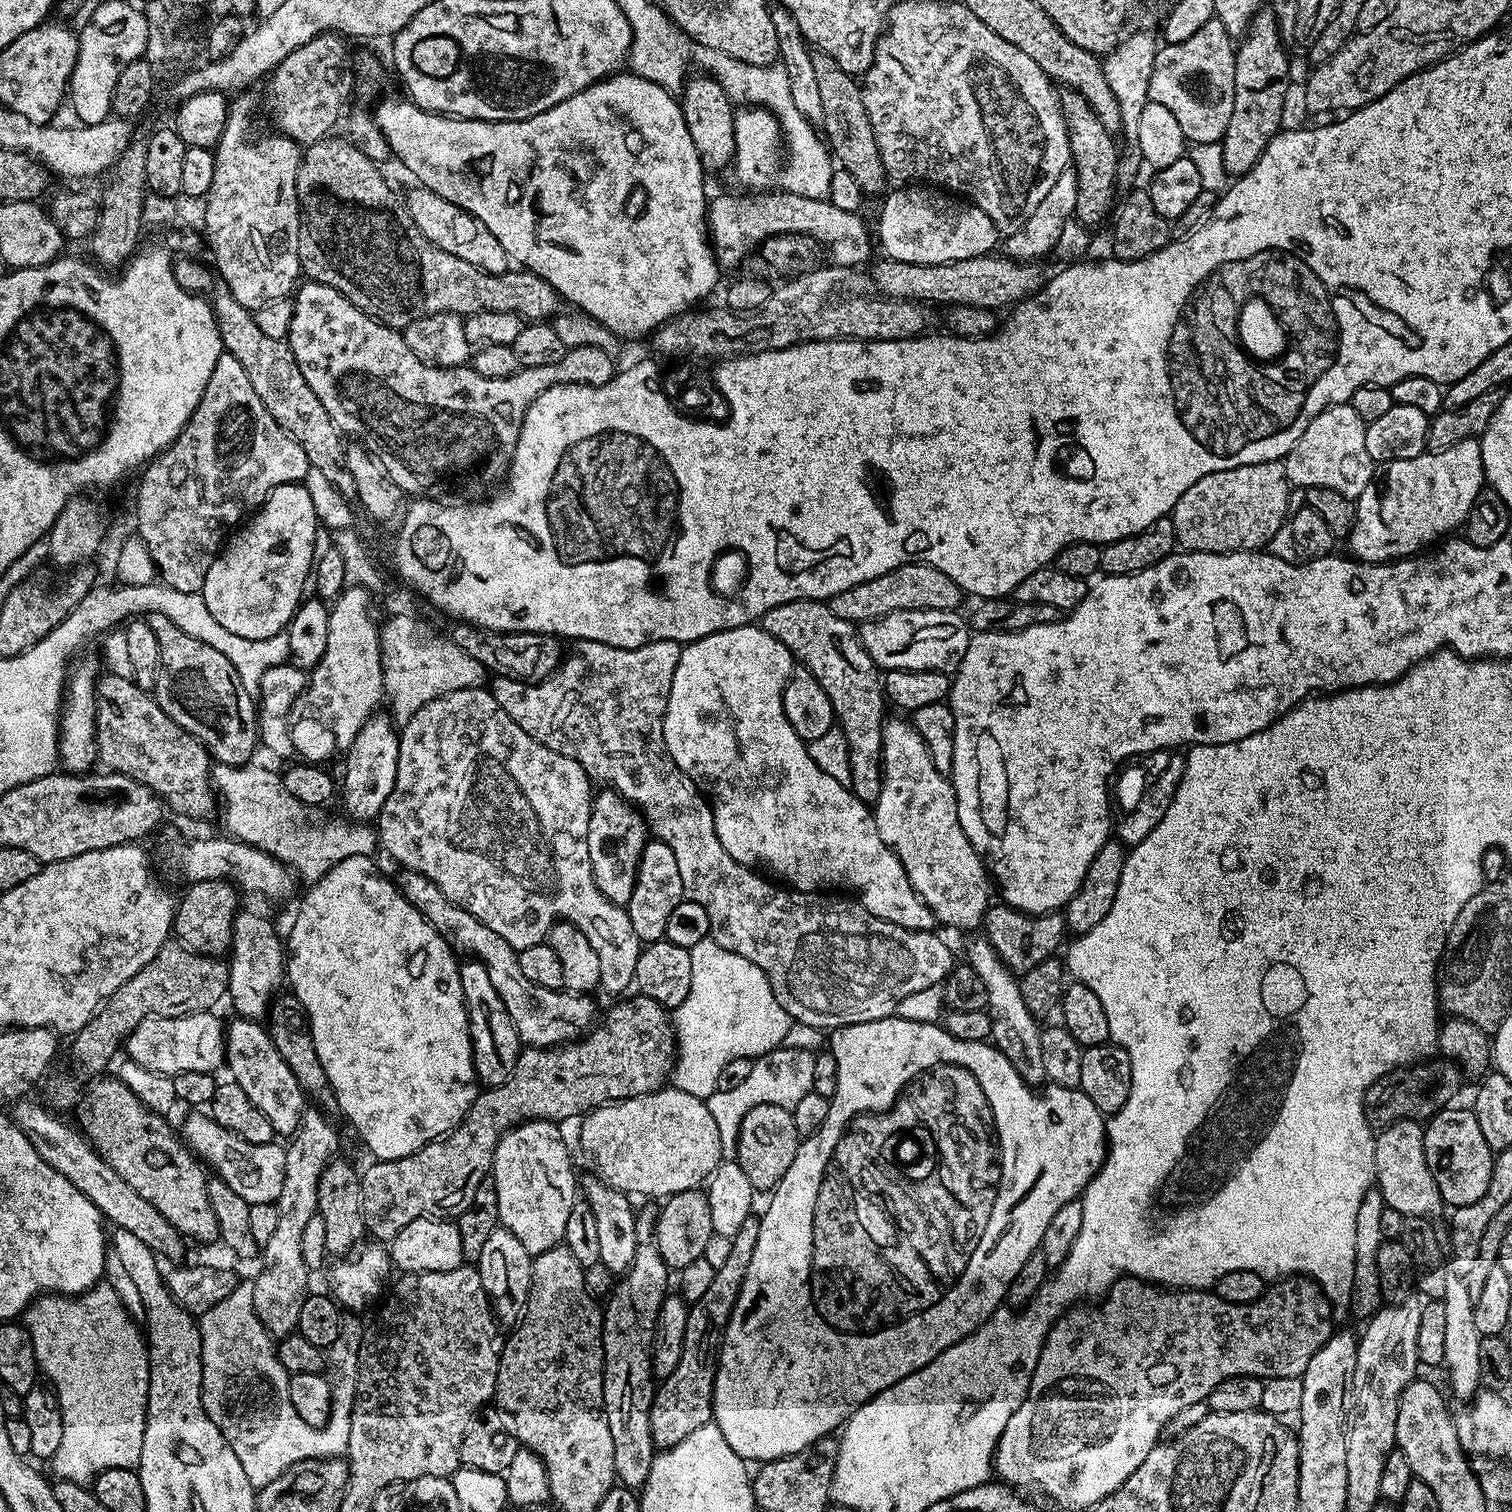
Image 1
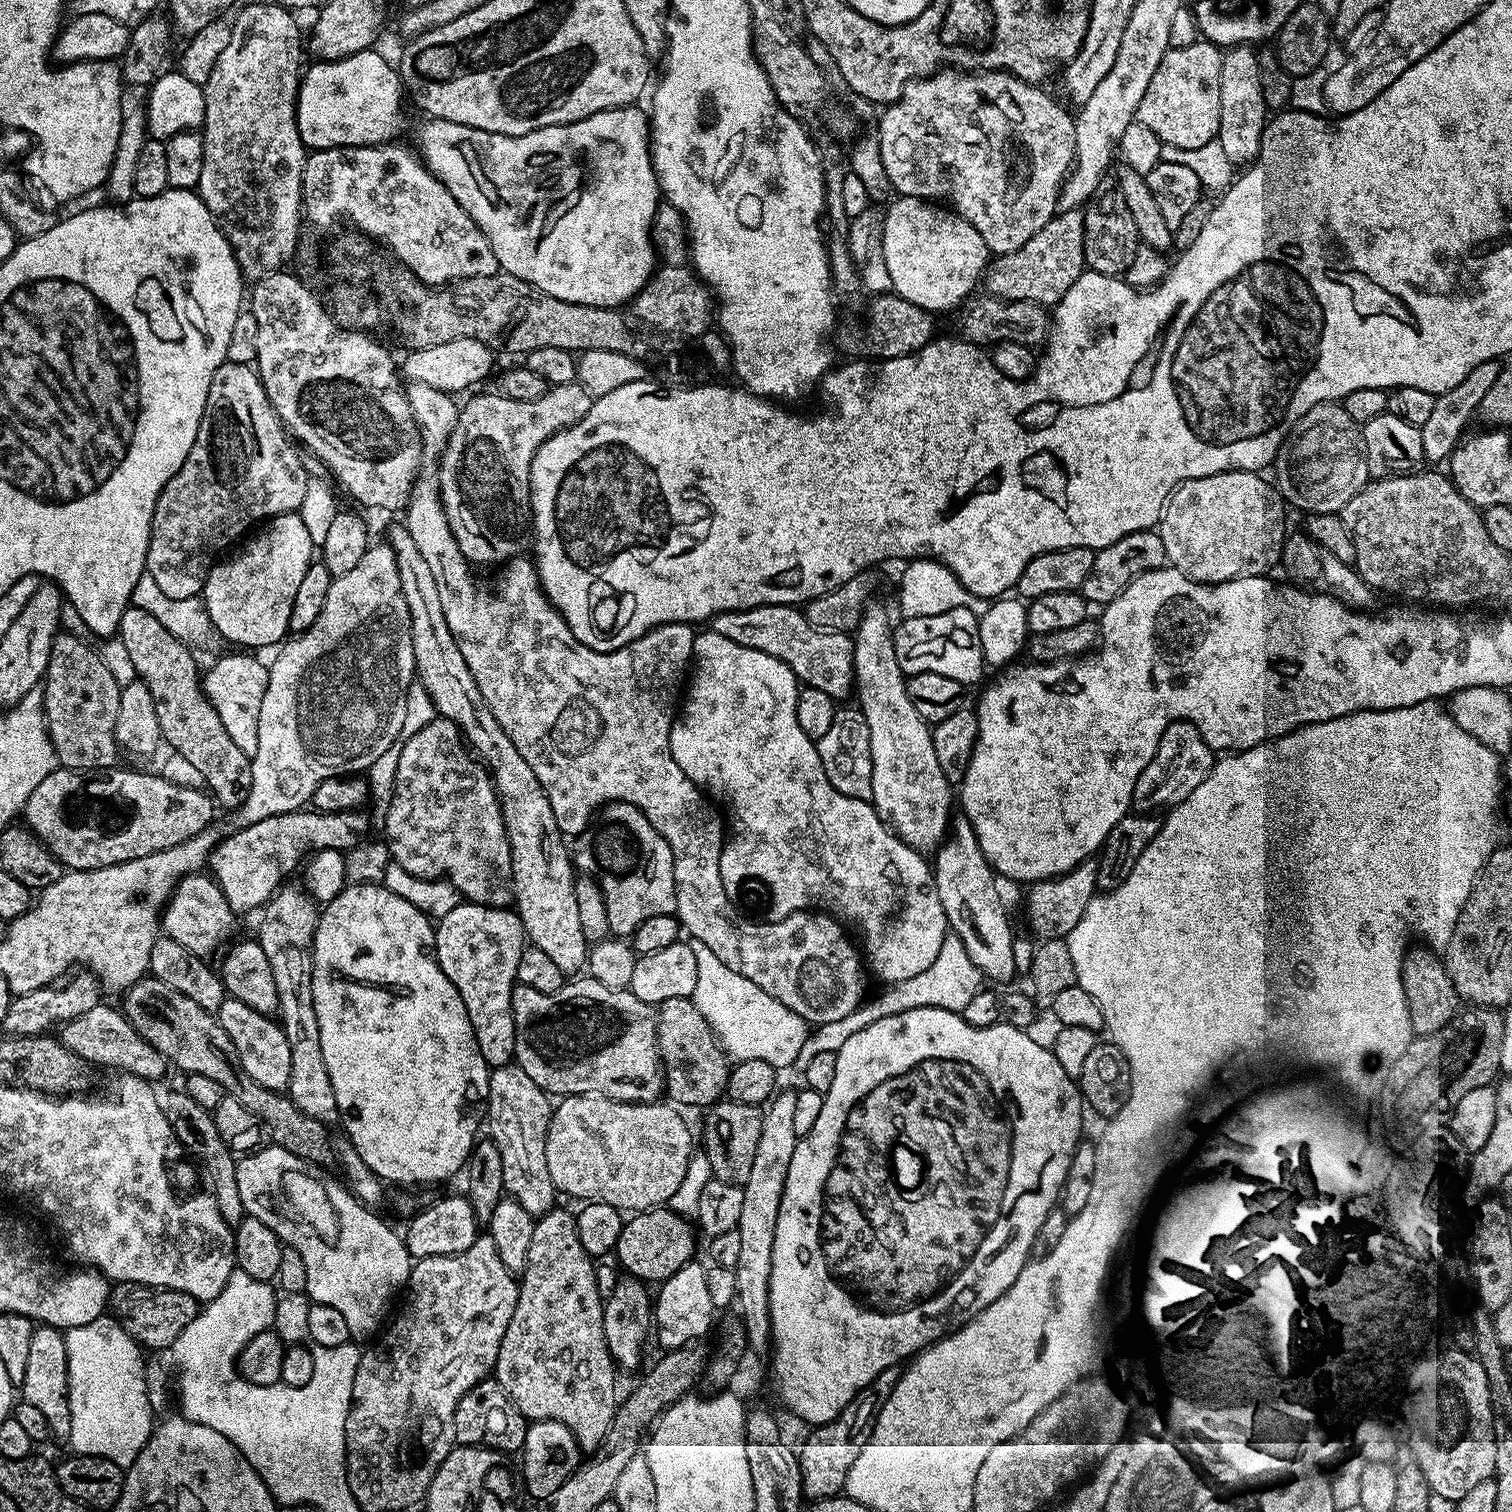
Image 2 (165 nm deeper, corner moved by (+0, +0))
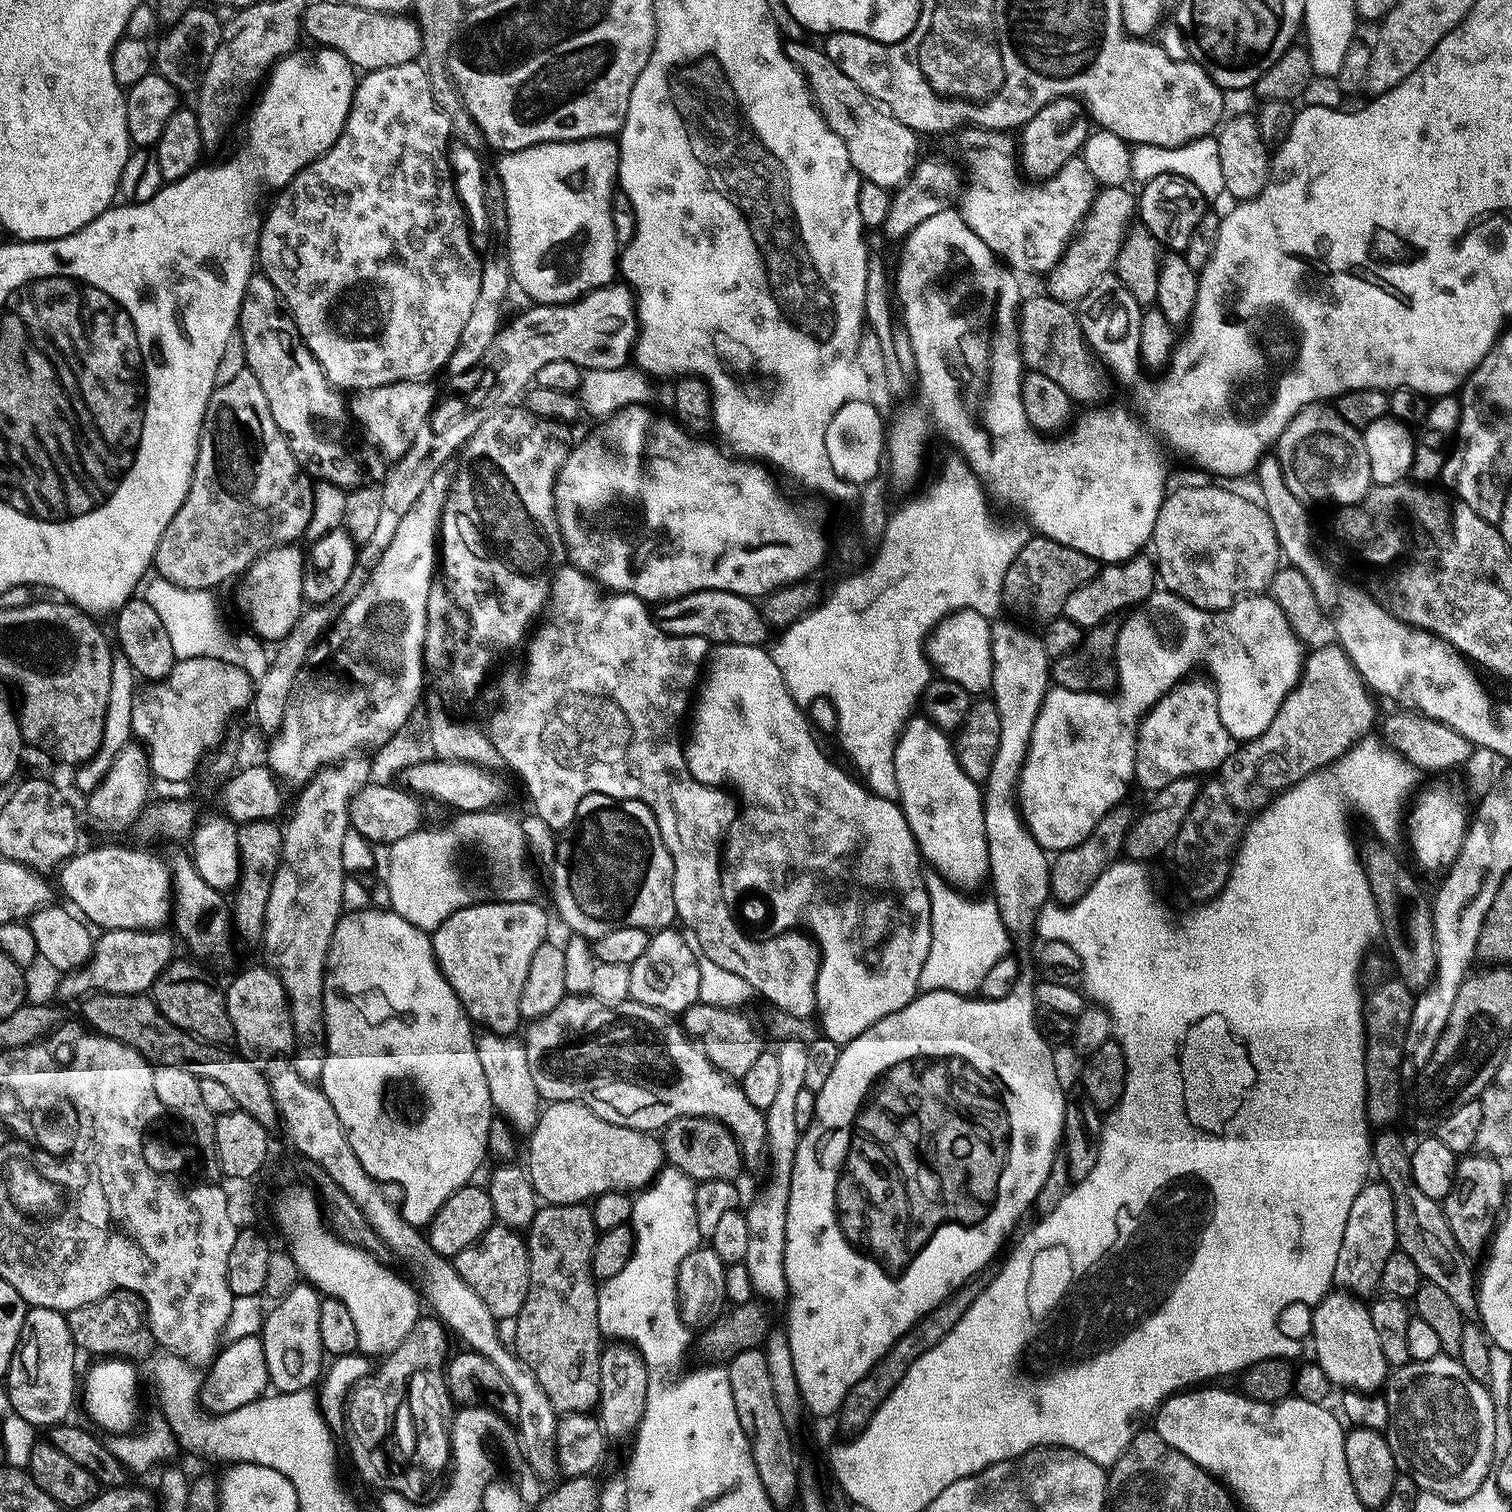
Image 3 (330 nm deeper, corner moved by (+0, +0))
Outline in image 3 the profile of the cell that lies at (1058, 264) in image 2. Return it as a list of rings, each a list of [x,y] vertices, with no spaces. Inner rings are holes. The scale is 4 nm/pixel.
[[[1104,186],[1097,191],[1088,212],[1076,229],[1075,236],[1069,240],[1068,249],[1046,274],[1047,295],[1066,305],[1075,305],[1075,300],[1085,299],[1098,278],[1113,271],[1118,250],[1138,212],[1137,197],[1133,193],[1131,196],[1126,189],[1124,186]]]

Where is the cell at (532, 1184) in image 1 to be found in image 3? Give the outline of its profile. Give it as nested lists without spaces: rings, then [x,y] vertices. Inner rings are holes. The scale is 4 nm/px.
[[[485,1031],[475,1037],[478,1062],[482,1064],[482,1074],[486,1076],[486,1090],[489,1091],[493,1109],[508,1121],[517,1133],[531,1133],[540,1118],[542,1101],[530,1078],[530,1066],[526,1062],[523,1039],[511,1036],[495,1036]],[[484,1035],[484,1036],[480,1036]]]

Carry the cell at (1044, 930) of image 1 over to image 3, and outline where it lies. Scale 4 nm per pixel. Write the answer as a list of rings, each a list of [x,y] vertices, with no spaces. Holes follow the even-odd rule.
[[[1124,807],[1110,809],[1094,826],[1092,833],[1082,842],[1078,842],[1078,846],[1057,852],[1051,857],[1048,870],[1050,896],[1053,901],[1065,906],[1074,903],[1082,894],[1086,894],[1088,887],[1121,855],[1124,835],[1134,819],[1134,812]]]

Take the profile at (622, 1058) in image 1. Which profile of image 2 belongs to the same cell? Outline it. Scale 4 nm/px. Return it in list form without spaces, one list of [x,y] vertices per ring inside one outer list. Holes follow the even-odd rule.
[[[666,998],[666,1002],[658,1006],[656,1035],[660,1037],[660,1063],[664,1069],[669,1101],[677,1105],[693,1104],[704,1110],[725,1095],[730,1071],[729,1057],[690,998]]]

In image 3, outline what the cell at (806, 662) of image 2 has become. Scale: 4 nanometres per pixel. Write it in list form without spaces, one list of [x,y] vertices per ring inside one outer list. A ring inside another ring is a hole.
[[[726,590],[691,592],[678,600],[657,603],[654,608],[656,624],[668,636],[697,636],[718,644],[737,644],[738,646],[763,645],[770,635],[759,607],[756,608],[747,596],[730,594]]]

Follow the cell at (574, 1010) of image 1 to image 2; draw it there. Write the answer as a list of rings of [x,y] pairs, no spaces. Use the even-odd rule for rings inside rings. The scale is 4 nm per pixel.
[[[585,978],[569,979],[560,987],[558,999],[517,983],[512,990],[512,1017],[516,1027],[515,1063],[543,1092],[552,1098],[597,1092],[624,1104],[655,1104],[665,1095],[666,1081],[660,1063],[660,1037],[656,1035],[657,1013],[653,1005],[639,1000],[630,990],[602,986]]]

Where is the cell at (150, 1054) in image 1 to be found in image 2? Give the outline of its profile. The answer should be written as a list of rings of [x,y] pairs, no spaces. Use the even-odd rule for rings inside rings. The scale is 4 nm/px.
[[[107,1002],[96,1004],[94,1010],[86,1010],[86,1014],[78,1014],[78,1018],[63,1025],[59,1029],[58,1039],[90,1066],[105,1064],[108,1068],[121,1068],[121,1073],[140,1076],[149,1082],[156,1082],[166,1069],[166,1061],[159,1050],[142,1038],[140,1031],[124,1017],[119,1007],[111,1008]]]

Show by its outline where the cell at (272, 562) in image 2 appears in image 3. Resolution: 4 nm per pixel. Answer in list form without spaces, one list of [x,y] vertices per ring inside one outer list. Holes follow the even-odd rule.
[[[282,544],[279,548],[263,552],[239,581],[241,584],[236,592],[236,604],[261,641],[281,641],[300,618],[302,613],[300,579],[304,573],[302,565],[305,553],[301,549],[299,552],[298,549],[299,547],[291,544]]]

